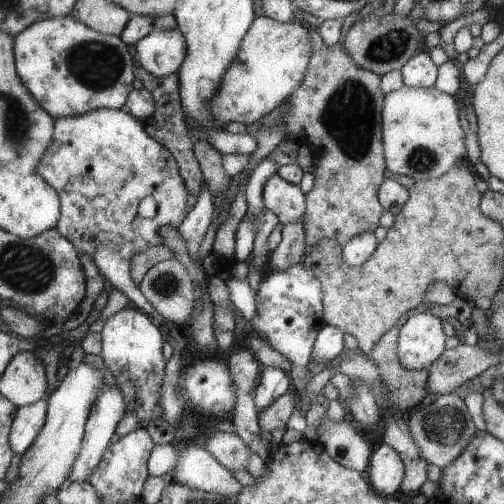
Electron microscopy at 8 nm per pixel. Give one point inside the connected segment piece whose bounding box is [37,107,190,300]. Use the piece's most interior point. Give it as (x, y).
(103, 163)

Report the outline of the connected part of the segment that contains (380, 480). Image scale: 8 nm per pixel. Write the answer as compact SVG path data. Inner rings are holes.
M380 442L374 447L367 474L376 493L384 497L397 496L406 476L406 464L394 448Z

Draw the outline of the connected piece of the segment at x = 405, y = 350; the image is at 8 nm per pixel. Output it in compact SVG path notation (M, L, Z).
M430 313L412 316L399 328L399 356L408 369L429 369L446 350L446 322Z

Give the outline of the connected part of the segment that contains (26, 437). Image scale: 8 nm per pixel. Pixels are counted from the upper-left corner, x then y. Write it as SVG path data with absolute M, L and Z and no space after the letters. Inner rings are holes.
M46 398L19 408L11 435L12 446L17 454L26 455L27 451L31 451L32 446L47 427L48 420L49 400Z

